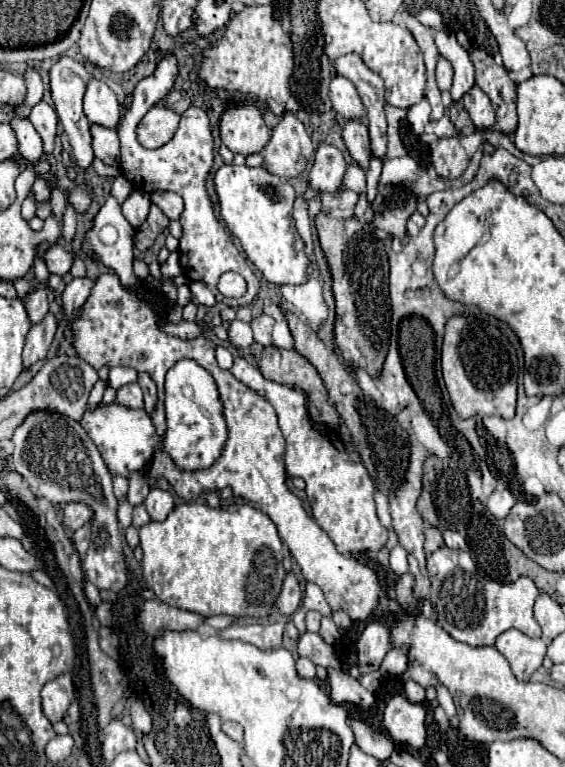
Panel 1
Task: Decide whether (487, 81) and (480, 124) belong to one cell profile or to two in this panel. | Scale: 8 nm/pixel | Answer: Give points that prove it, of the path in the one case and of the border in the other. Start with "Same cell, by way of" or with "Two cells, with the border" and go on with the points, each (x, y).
Two cells, with the border (475, 85), (481, 88), (481, 90), (483, 90), (483, 92), (487, 94), (488, 99), (491, 100), (491, 104), (493, 105), (496, 114), (495, 128)

